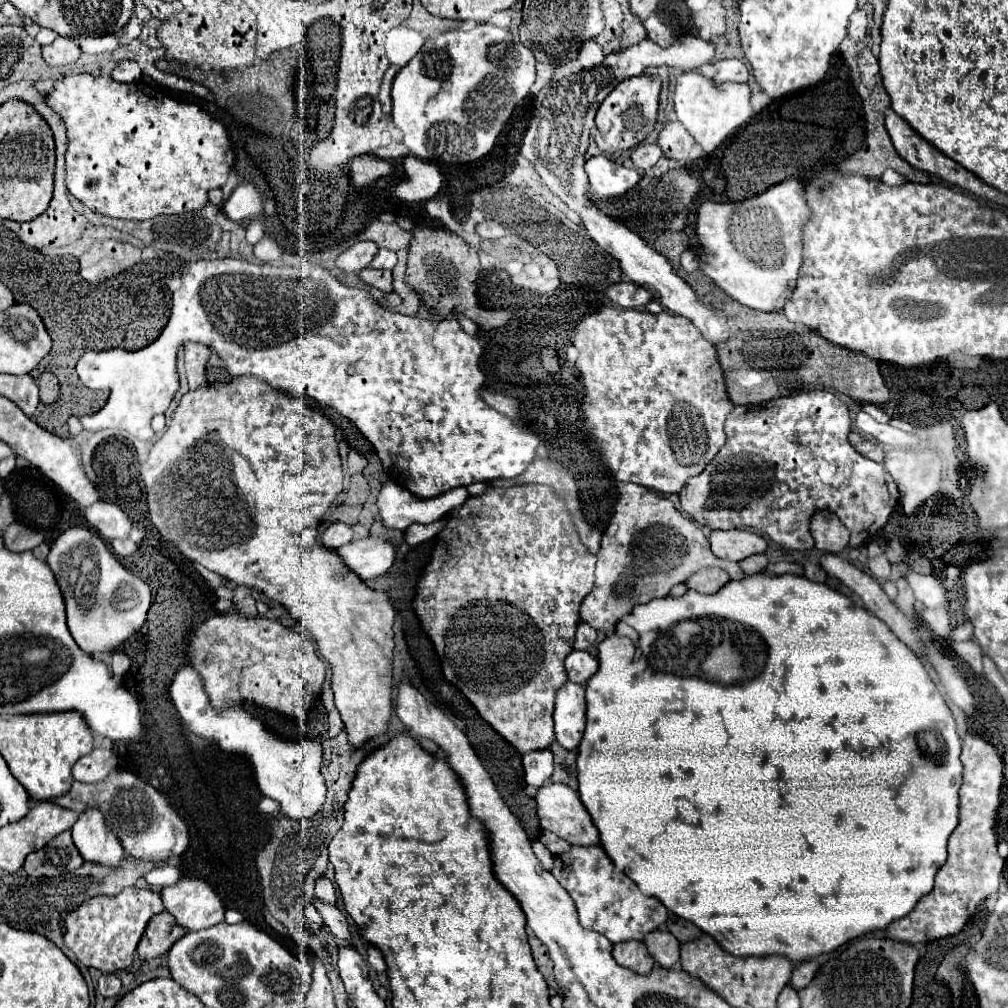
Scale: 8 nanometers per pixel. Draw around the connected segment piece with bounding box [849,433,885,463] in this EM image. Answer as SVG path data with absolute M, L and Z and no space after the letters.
M849 433L849 443L853 445L853 449L857 451L857 453L861 453L861 455L865 455L867 459L871 459L871 461L883 461L883 449L877 445L877 443L873 443L873 441L869 441L869 439L865 439L865 437L861 437L859 433Z

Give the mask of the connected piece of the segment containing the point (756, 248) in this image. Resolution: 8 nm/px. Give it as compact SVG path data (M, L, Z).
M781 181L765 193L741 203L705 201L697 213L697 237L703 247L701 271L711 277L729 297L757 311L781 311L789 293L797 285L803 261L803 227L809 223L811 209L805 201L805 185L801 181Z

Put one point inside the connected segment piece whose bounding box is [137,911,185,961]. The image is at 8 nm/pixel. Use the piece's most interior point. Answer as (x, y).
(161, 933)

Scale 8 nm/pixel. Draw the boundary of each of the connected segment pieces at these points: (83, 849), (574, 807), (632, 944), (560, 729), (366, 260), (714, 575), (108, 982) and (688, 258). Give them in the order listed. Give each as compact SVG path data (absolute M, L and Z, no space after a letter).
M95 809L83 811L71 831L73 831L73 843L85 861L103 867L121 865L125 851L117 841L117 837L105 827L105 819L101 811Z
M545 783L539 789L535 801L537 801L537 813L539 813L539 819L541 819L541 827L545 831L551 831L551 833L559 835L569 845L581 845L581 847L599 845L599 831L593 825L587 809L583 807L579 795L573 789L569 789L563 783Z
M621 941L613 945L613 957L619 965L629 967L637 973L649 973L655 965L653 957L647 953L647 947L643 941Z
M567 681L557 693L555 701L555 737L567 751L577 751L585 731L585 687Z
M361 241L361 243L355 243L353 247L349 247L347 251L343 251L343 253L335 259L335 265L337 265L341 271L359 273L361 269L369 267L369 263L373 261L373 257L375 257L377 251L379 251L377 243L373 243L373 241Z
M707 567L707 569L697 571L693 577L689 577L689 581L685 581L685 585L689 589L699 591L699 593L715 593L727 581L729 581L729 575L723 569L719 569L719 567Z
M113 973L99 977L99 993L103 997L115 997L121 991L121 979Z
M689 249L683 251L683 253L681 253L681 269L683 269L685 273L693 273L697 267L699 267L697 257L695 257Z

